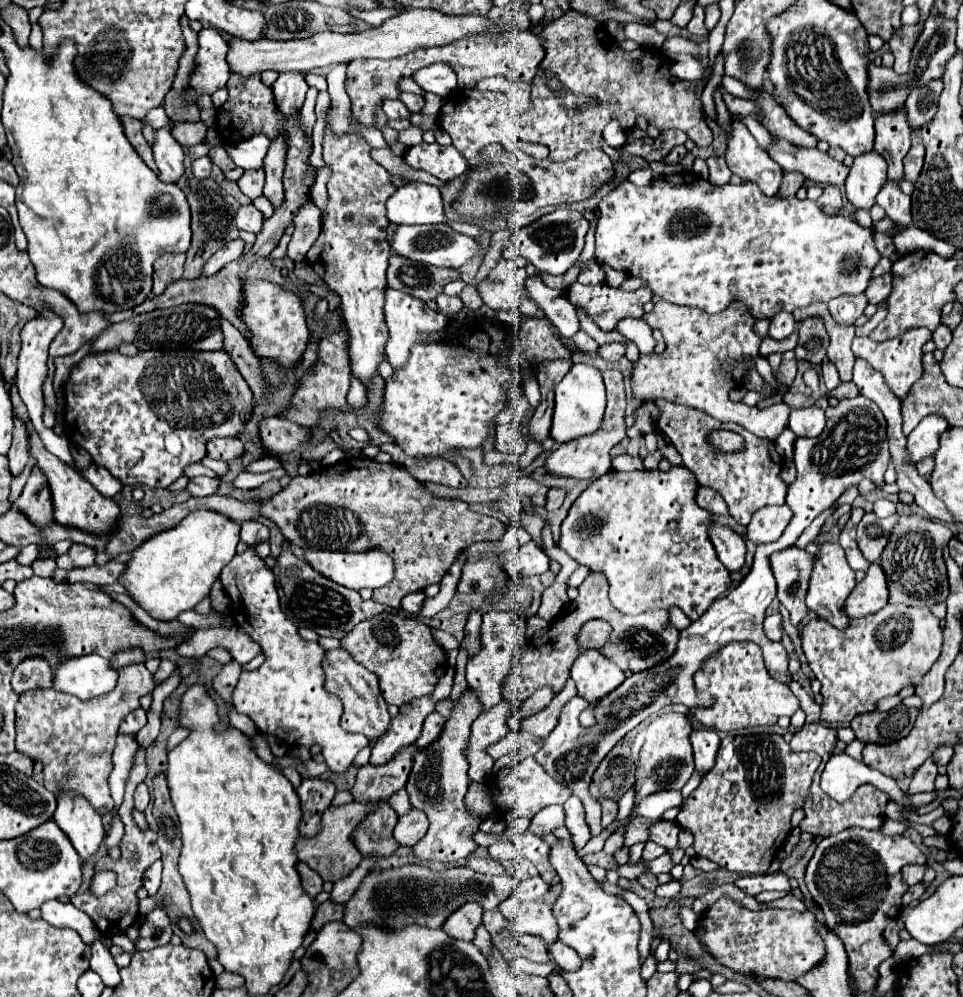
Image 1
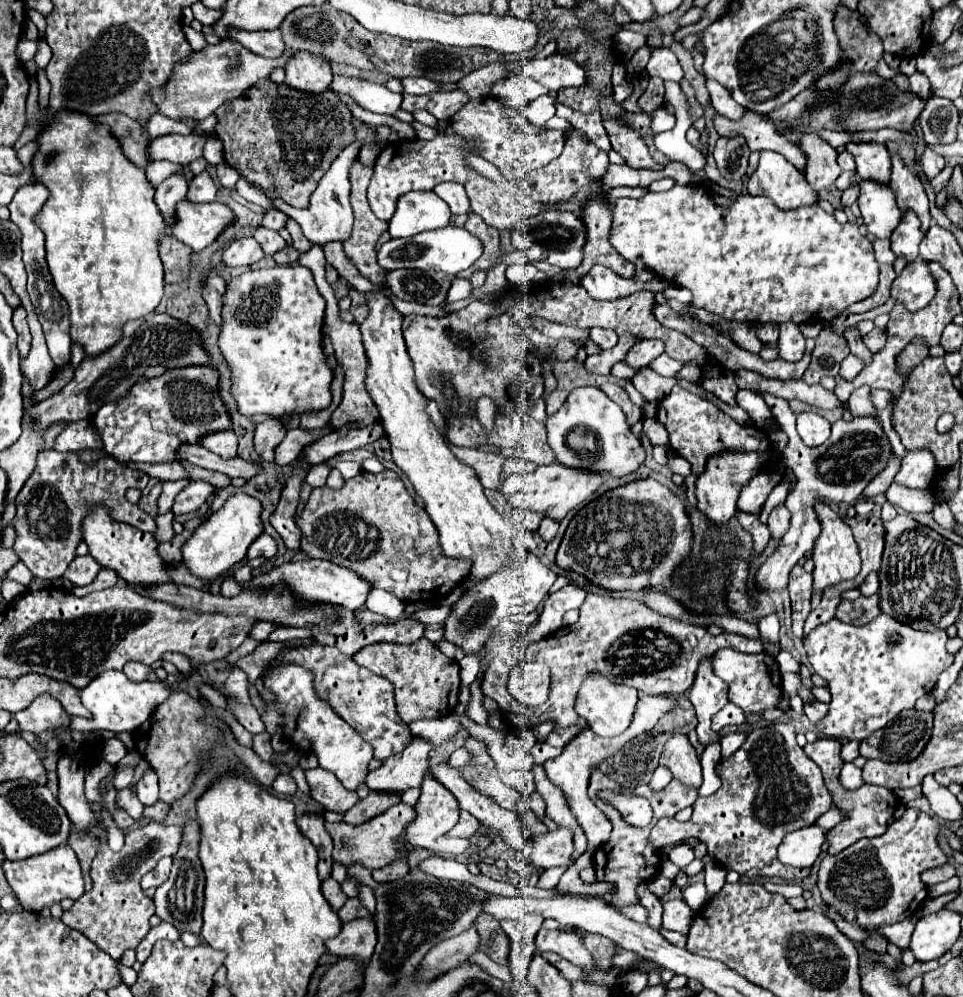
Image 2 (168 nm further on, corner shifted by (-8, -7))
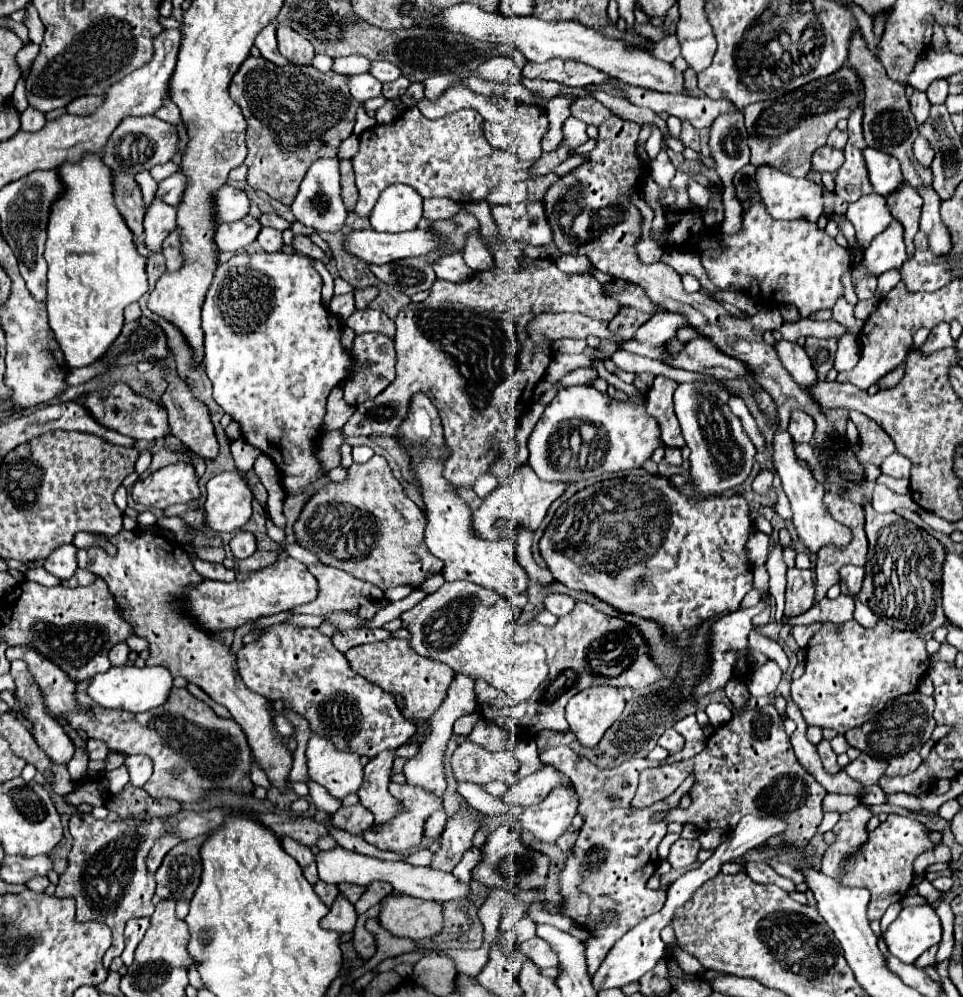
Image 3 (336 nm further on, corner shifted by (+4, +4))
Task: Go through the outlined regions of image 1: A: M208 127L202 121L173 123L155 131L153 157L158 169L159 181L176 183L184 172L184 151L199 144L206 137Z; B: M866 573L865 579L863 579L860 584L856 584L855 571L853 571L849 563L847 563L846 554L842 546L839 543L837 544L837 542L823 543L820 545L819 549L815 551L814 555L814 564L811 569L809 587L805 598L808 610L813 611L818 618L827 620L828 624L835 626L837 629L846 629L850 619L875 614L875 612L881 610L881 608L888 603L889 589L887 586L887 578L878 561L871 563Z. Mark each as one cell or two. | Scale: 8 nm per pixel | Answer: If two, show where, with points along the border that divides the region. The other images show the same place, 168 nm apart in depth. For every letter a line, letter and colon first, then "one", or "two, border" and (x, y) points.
A: two, border (174, 123), (170, 127), (170, 134), (185, 148)
B: two, border (856, 584), (848, 593), (843, 603), (844, 614), (849, 619)

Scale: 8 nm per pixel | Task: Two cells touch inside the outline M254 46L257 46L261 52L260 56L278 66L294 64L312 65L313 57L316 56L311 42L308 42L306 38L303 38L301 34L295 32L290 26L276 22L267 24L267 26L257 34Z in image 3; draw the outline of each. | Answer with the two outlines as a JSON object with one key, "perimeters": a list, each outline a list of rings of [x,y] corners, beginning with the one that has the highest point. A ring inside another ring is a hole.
{"perimeters":[[[[276,22],[267,24],[259,34],[255,37],[254,46],[257,46],[261,52],[260,56],[270,60],[273,64],[278,66],[294,65],[294,61],[283,56],[278,50],[278,43],[276,38]]],[[[276,23],[278,50],[296,65],[312,65],[316,52],[311,42],[295,32],[290,26]]]]}

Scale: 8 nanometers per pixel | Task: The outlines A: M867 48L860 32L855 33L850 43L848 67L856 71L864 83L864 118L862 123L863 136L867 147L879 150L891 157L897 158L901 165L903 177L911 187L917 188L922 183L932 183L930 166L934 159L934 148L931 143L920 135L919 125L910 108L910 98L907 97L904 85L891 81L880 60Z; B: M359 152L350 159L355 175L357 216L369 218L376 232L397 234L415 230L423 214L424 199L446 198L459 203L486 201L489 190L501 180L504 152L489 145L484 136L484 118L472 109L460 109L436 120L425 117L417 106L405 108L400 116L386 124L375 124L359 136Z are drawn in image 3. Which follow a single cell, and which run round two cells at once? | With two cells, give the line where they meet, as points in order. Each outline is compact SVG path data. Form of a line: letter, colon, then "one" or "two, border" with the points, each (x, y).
A: two, border (920, 135), (913, 143), (913, 155), (923, 165), (929, 167)
B: two, border (424, 198), (405, 183), (393, 183), (378, 196), (369, 218)

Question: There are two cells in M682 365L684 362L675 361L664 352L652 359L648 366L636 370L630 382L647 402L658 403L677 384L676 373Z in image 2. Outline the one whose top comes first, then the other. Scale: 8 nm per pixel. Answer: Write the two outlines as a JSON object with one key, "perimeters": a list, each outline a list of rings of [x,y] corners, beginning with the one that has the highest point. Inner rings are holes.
{"perimeters":[[[[665,352],[655,357],[655,359],[652,359],[648,364],[649,368],[658,373],[658,375],[667,378],[676,378],[676,373],[680,370],[682,365],[684,365],[684,362],[675,361],[675,359],[669,357]]],[[[649,366],[641,367],[636,370],[635,375],[630,382],[635,390],[650,403],[661,402],[663,398],[670,393],[670,389],[677,384],[677,378],[662,377]]]]}

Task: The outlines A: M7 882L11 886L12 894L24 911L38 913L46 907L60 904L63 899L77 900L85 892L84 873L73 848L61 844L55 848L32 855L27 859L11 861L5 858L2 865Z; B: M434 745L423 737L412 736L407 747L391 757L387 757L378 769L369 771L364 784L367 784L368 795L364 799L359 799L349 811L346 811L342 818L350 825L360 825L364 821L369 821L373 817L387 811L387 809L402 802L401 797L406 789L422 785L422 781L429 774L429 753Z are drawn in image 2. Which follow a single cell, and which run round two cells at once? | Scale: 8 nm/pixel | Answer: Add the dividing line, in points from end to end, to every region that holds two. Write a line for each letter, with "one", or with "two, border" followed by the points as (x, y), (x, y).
A: one
B: two, border (368, 790), (397, 791), (401, 794)

